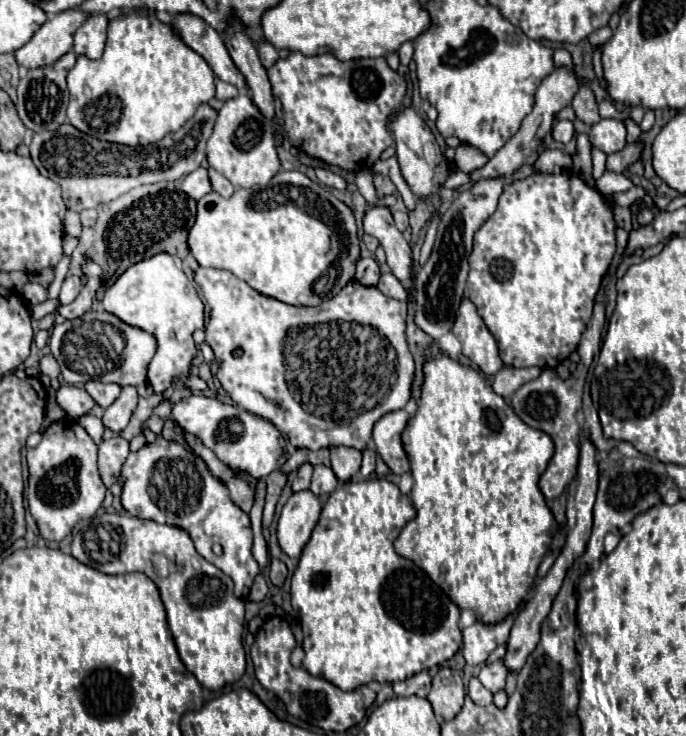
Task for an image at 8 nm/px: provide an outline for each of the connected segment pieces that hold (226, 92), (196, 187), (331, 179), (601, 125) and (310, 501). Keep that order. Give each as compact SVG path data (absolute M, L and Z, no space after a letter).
M216 80L216 98L218 100L230 100L230 98L236 98L236 96L238 96L238 88L234 84Z
M196 168L194 172L190 172L182 182L182 190L194 200L200 200L204 194L208 194L212 188L208 182L206 168Z
M318 167L315 169L315 174L319 182L326 187L337 190L346 190L347 188L346 180L334 173L329 167Z
M600 120L590 128L590 142L594 148L614 154L626 146L626 128L620 120Z
M304 490L300 494L292 494L284 504L282 514L278 518L278 544L282 552L290 558L300 558L306 542L310 540L310 532L320 516L320 500Z

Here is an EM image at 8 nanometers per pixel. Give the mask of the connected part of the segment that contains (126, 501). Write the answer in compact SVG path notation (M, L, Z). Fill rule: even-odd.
M158 436L154 444L130 452L120 480L124 482L122 506L132 516L186 530L194 540L198 554L234 580L236 598L248 600L250 586L260 574L260 566L252 556L250 518L230 500L228 488L208 472L202 458L186 452L180 444L166 442ZM216 542L224 548L222 556L214 556L212 552L212 544Z

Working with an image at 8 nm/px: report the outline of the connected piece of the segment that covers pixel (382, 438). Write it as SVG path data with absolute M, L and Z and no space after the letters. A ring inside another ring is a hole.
M406 410L390 412L376 422L374 432L372 432L378 454L382 456L382 460L388 464L388 468L394 474L404 474L410 470L408 456L406 456L406 452L402 448L402 440L400 440L408 418L410 416Z

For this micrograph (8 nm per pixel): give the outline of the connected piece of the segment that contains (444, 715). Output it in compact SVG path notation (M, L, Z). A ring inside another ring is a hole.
M440 668L440 672L432 680L432 690L428 694L428 700L434 708L434 714L440 720L454 720L464 704L464 684L462 676L456 670Z

